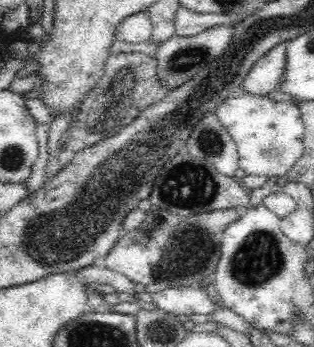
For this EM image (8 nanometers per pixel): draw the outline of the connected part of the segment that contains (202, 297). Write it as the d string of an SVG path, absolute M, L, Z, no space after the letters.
M167 286L151 293L151 302L157 309L177 316L209 315L215 312L215 304L203 286Z

